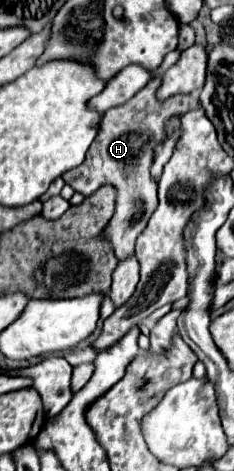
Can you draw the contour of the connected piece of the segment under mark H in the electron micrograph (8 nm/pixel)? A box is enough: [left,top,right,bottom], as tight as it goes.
[62,77,200,259]

